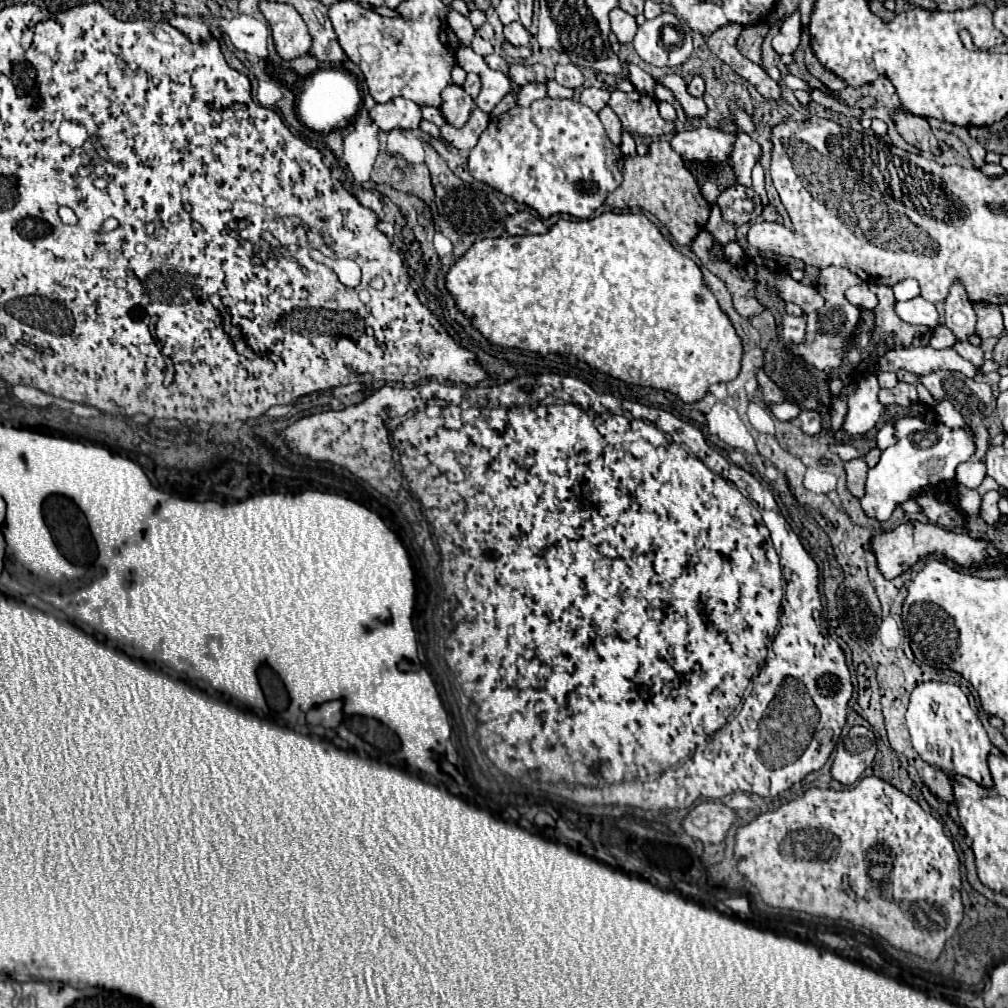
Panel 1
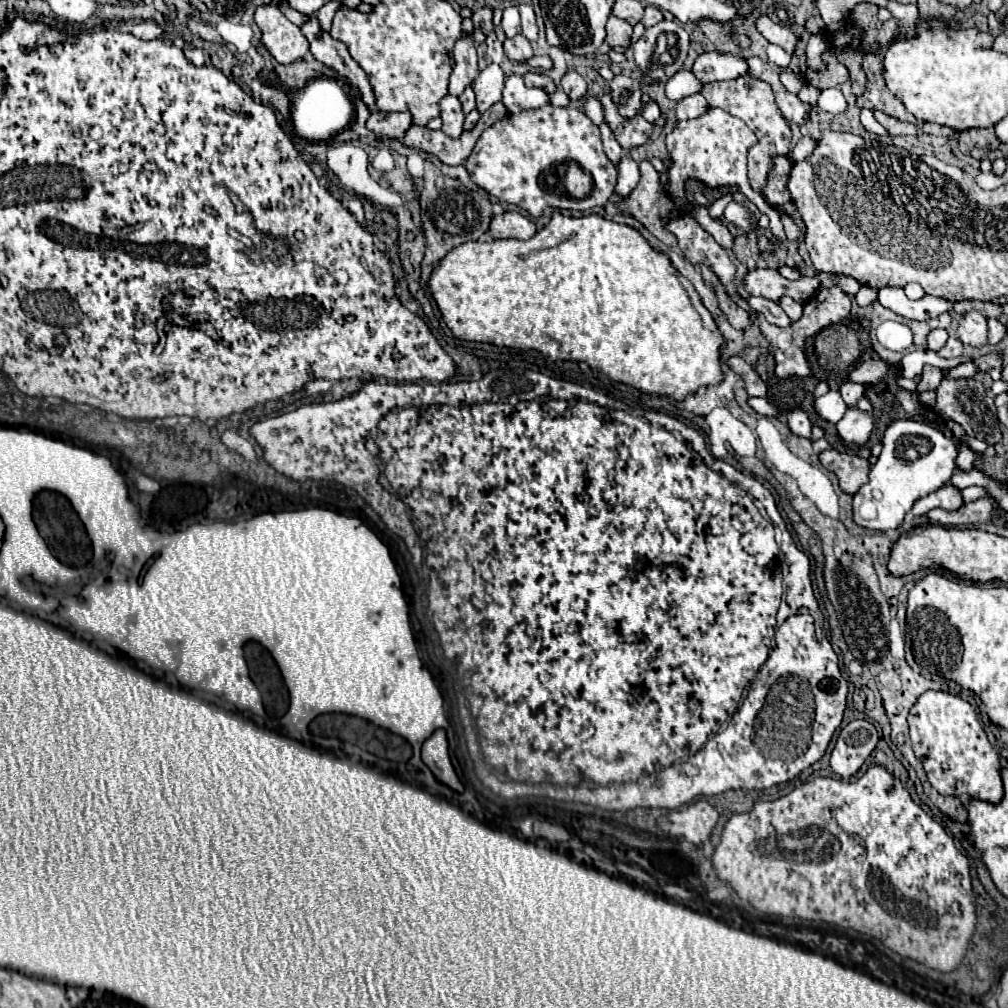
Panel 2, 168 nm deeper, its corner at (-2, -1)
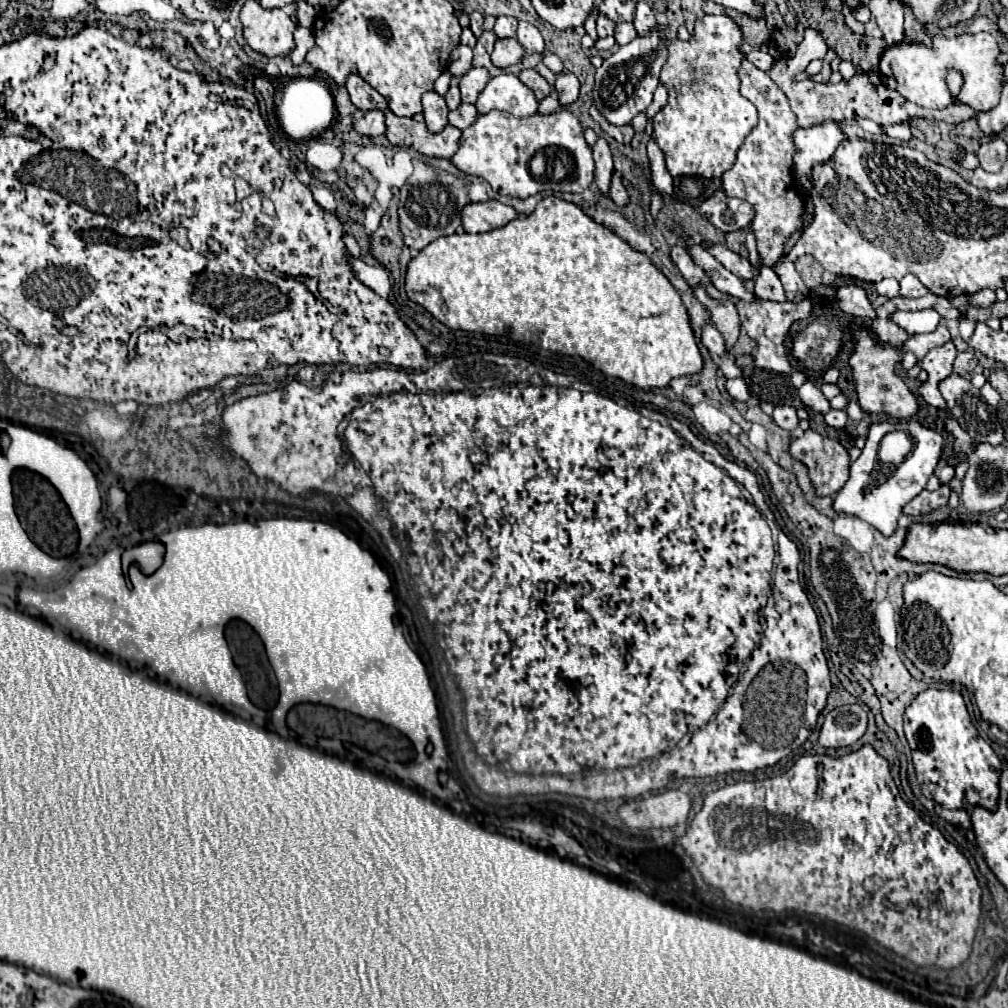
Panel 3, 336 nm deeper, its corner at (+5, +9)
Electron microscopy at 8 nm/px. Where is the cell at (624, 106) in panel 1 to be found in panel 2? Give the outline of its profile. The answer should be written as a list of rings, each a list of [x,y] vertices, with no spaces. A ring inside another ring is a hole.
[[[605,93],[601,99],[601,105],[605,109],[605,123],[611,127],[617,143],[629,151],[631,147],[639,147],[643,143],[647,143],[651,131],[653,131],[653,125],[647,123],[641,115],[635,117],[635,121],[623,121],[623,117],[619,117],[617,109],[615,109],[615,103],[611,101],[609,93]]]

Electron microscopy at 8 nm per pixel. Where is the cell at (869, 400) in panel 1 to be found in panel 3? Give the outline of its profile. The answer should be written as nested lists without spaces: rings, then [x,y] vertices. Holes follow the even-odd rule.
[[[832,409],[832,411],[828,411],[826,415],[824,415],[824,419],[826,419],[826,423],[830,425],[830,427],[834,427],[834,429],[842,429],[844,425],[846,425],[846,421],[848,421],[848,415],[846,415],[846,411],[844,409]]]

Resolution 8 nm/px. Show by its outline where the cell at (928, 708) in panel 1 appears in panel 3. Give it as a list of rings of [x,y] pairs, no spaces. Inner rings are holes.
[[[926,689],[906,707],[904,733],[912,749],[918,783],[928,799],[948,809],[970,809],[982,805],[990,811],[998,801],[1000,757],[978,735],[970,721],[964,697],[952,689]]]

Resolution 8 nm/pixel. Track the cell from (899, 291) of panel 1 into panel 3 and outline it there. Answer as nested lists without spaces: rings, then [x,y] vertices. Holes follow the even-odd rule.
[[[906,275],[900,281],[900,295],[902,297],[924,297],[928,295],[928,289],[914,275]]]

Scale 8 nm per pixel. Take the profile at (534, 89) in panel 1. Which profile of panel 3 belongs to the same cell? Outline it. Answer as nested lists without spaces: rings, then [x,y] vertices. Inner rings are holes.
[[[502,73],[494,77],[476,101],[478,113],[500,109],[516,117],[528,117],[538,111],[538,101],[530,87],[524,87],[514,73]]]

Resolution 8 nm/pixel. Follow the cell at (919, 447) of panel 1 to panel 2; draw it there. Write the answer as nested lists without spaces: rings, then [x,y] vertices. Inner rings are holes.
[[[909,419],[893,421],[881,439],[881,445],[883,445],[883,451],[881,451],[877,463],[869,471],[869,481],[853,495],[853,521],[867,529],[891,531],[903,523],[903,515],[913,507],[913,503],[917,499],[937,491],[951,479],[951,475],[955,471],[957,445],[953,439],[945,437],[941,431],[929,427],[927,423],[909,421]],[[903,437],[907,437],[907,441],[929,439],[929,445],[931,445],[929,453],[923,453],[913,463],[905,463],[897,455],[897,445]]]

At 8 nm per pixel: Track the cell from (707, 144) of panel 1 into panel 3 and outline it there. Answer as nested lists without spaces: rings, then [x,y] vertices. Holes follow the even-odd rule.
[[[704,15],[696,21],[690,41],[664,39],[668,45],[668,61],[662,67],[660,83],[668,89],[668,105],[654,117],[654,137],[658,147],[664,151],[666,167],[672,177],[722,177],[722,173],[736,161],[736,151],[740,149],[744,137],[756,125],[756,107],[738,93],[740,81],[736,71],[742,61],[742,53],[738,49],[740,37],[742,33],[738,25],[728,15]]]

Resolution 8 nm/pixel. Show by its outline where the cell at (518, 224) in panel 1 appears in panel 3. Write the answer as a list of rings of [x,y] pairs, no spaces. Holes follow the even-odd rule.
[[[500,201],[470,203],[462,211],[462,225],[466,233],[486,233],[508,225],[518,217],[516,209]]]

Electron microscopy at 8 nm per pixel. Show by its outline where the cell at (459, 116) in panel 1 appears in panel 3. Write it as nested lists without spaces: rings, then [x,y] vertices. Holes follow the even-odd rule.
[[[434,89],[426,91],[422,95],[424,105],[424,123],[432,133],[442,131],[448,125],[448,107],[442,95],[438,95]]]

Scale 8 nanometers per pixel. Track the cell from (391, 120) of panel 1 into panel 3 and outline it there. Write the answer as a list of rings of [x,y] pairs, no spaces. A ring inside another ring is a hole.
[[[356,111],[354,115],[354,129],[360,135],[368,135],[368,137],[376,137],[382,135],[386,131],[386,119],[384,119],[384,111]]]

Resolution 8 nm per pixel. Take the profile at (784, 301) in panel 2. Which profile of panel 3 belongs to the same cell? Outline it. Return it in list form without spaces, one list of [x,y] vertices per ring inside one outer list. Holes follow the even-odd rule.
[[[772,267],[760,269],[760,275],[754,279],[754,293],[760,299],[768,299],[768,301],[776,301],[776,303],[786,301],[784,287],[782,287],[782,283],[780,283],[780,279]]]

